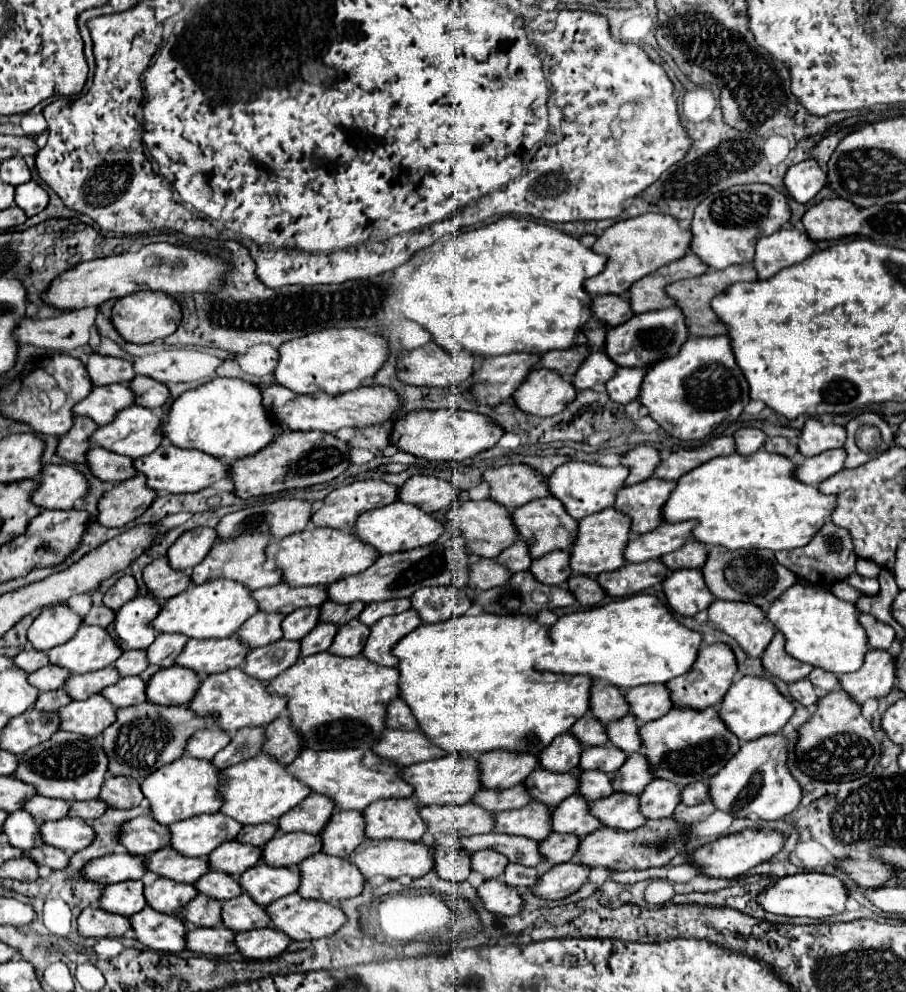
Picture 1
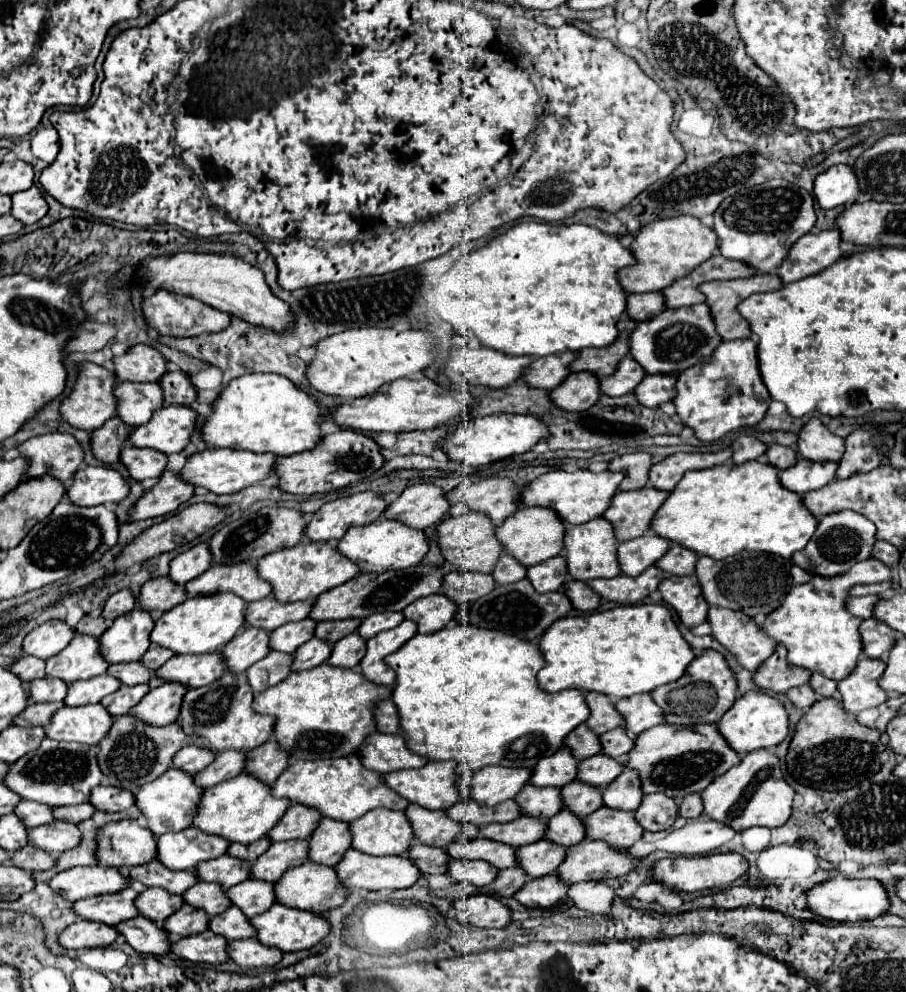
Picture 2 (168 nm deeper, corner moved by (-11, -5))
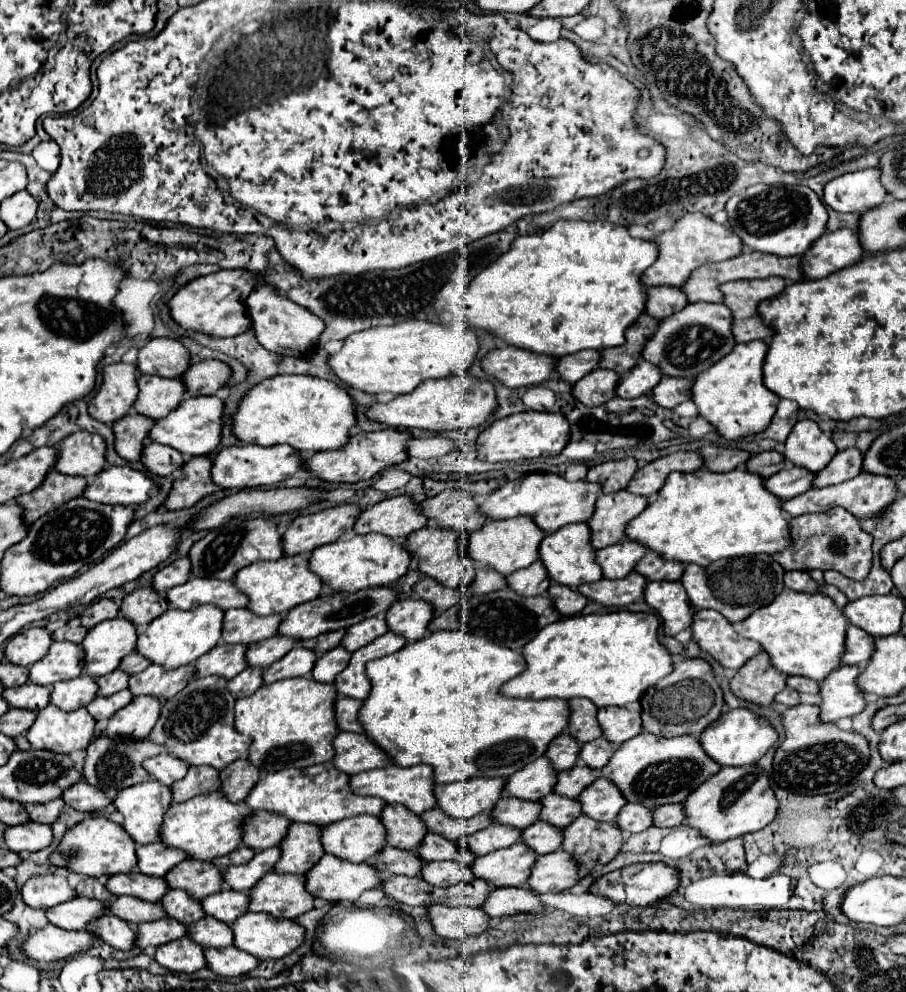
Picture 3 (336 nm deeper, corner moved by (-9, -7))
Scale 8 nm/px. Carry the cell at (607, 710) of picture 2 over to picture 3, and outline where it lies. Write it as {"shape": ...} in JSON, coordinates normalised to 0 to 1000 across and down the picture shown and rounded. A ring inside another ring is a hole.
{"shape":[[[634,704],[627,708],[627,714],[629,714],[629,726],[625,732],[627,742],[638,746],[640,750],[664,742],[664,736],[658,726],[660,714],[656,714],[656,710],[651,710],[651,706]]]}

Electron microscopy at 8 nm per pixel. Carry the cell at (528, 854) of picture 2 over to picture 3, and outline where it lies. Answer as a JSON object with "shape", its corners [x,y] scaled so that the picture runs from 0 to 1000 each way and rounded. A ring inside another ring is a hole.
{"shape":[[[570,849],[563,855],[545,857],[532,865],[525,865],[519,873],[519,879],[523,879],[523,885],[536,887],[545,895],[578,893],[592,865],[594,863],[585,859],[585,855],[581,855],[576,849]]]}

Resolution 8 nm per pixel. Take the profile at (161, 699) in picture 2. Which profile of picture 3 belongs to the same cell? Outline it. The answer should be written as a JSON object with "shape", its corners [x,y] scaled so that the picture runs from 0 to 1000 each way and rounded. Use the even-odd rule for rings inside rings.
{"shape":[[[152,702],[139,714],[130,716],[115,734],[117,742],[146,742],[163,744],[177,722],[179,710],[168,702]]]}

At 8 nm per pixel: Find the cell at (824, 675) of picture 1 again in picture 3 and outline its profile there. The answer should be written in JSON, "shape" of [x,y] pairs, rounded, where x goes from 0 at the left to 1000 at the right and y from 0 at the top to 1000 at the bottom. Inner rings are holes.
{"shape":[[[870,681],[868,692],[879,696],[879,698],[892,698],[892,700],[903,700],[905,698],[903,688],[894,685],[894,683],[887,683],[887,681]]]}

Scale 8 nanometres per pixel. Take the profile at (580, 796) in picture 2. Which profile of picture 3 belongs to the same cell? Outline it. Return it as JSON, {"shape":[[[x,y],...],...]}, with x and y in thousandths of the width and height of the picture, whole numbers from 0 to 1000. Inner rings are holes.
{"shape":[[[607,800],[607,802],[600,802],[596,806],[596,827],[598,829],[605,829],[609,833],[616,833],[616,835],[625,835],[625,831],[629,831],[631,827],[636,827],[642,819],[640,819],[640,810],[631,804],[623,804],[623,802],[616,802],[616,800]]]}

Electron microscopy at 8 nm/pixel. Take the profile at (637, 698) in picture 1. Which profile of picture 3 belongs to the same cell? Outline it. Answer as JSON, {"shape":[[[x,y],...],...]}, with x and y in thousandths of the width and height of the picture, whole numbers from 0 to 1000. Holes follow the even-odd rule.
{"shape":[[[662,714],[660,730],[664,734],[667,744],[680,752],[709,738],[706,720],[693,714]]]}

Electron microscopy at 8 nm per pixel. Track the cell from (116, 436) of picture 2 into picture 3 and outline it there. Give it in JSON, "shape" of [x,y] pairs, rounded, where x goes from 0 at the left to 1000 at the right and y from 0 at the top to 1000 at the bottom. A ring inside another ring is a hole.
{"shape":[[[139,417],[137,421],[128,423],[126,435],[128,435],[128,456],[137,464],[155,464],[159,442],[163,440],[166,431],[172,427],[172,423],[166,423],[157,417]]]}

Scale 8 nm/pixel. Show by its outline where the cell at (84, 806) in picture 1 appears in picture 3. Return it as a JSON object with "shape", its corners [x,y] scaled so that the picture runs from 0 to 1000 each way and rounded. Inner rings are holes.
{"shape":[[[68,804],[57,806],[55,810],[26,810],[33,827],[44,829],[44,831],[57,831],[64,825],[64,821],[68,819],[68,813],[71,813]]]}

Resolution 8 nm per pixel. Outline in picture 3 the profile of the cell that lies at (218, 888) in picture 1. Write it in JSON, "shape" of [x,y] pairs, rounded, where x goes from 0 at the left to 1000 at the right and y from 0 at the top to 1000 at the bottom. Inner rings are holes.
{"shape":[[[185,897],[183,903],[179,903],[177,911],[185,923],[190,923],[192,927],[199,927],[201,931],[214,931],[216,927],[221,927],[225,923],[221,909],[212,907],[201,897]]]}

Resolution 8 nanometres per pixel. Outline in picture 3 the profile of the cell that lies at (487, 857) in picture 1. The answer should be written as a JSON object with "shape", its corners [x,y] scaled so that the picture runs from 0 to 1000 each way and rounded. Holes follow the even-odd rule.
{"shape":[[[470,869],[466,871],[466,879],[464,879],[466,887],[470,887],[472,891],[479,893],[497,893],[497,891],[508,891],[508,889],[519,889],[523,887],[523,883],[517,879],[517,875],[512,875],[508,869]]]}

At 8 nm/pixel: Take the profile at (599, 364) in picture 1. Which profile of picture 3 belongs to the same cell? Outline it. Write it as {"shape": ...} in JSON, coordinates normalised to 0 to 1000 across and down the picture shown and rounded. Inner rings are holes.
{"shape":[[[706,363],[704,369],[684,383],[682,399],[684,401],[704,401],[704,399],[717,397],[728,383],[731,383],[731,373],[724,367]]]}

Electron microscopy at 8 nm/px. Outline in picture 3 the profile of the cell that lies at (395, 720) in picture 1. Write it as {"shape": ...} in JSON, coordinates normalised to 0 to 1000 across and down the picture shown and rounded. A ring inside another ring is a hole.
{"shape":[[[373,702],[373,706],[371,706],[371,730],[373,730],[375,736],[400,738],[400,732],[393,726],[397,710],[400,710],[400,706],[384,704],[384,702]]]}

